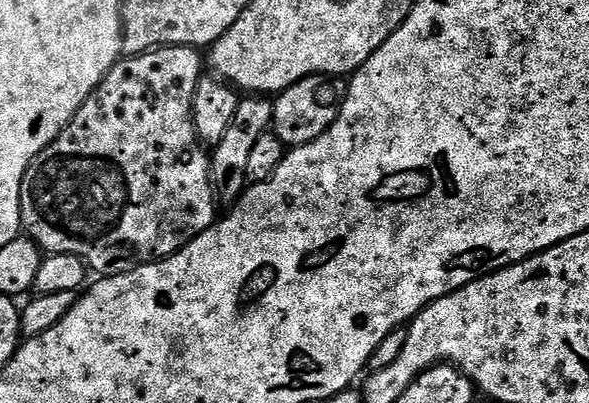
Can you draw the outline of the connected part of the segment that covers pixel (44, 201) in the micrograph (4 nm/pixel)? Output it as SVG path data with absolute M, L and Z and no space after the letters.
M185 45L155 47L143 55L128 55L120 58L119 62L113 65L113 69L109 69L109 73L101 81L101 85L97 85L97 89L87 98L85 105L81 105L81 109L77 109L77 113L69 121L69 125L65 125L63 132L46 149L37 153L37 157L31 162L25 173L23 184L19 190L19 208L23 222L22 230L25 232L26 238L32 239L44 252L52 255L73 253L77 257L81 257L96 276L106 277L119 275L123 271L132 271L137 266L136 261L149 263L174 255L181 246L180 241L186 240L192 235L199 235L215 224L217 200L215 188L211 185L211 157L197 142L195 122L191 116L195 90L199 84L199 78L205 73L205 59L204 56L202 59L199 55L202 54L196 48Z

